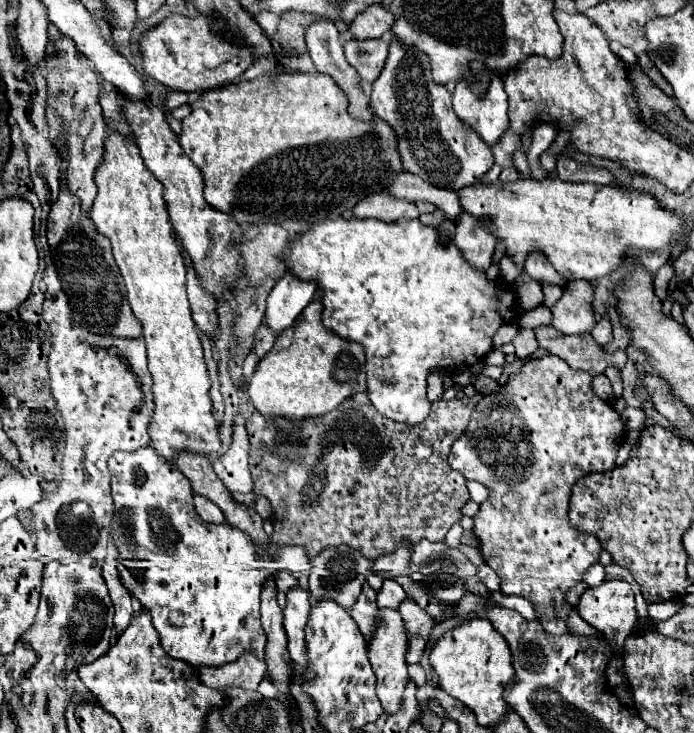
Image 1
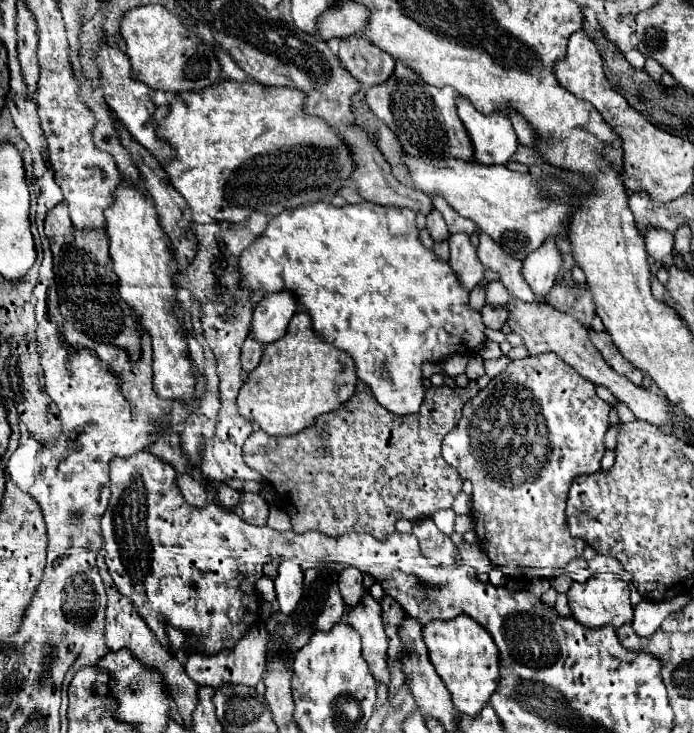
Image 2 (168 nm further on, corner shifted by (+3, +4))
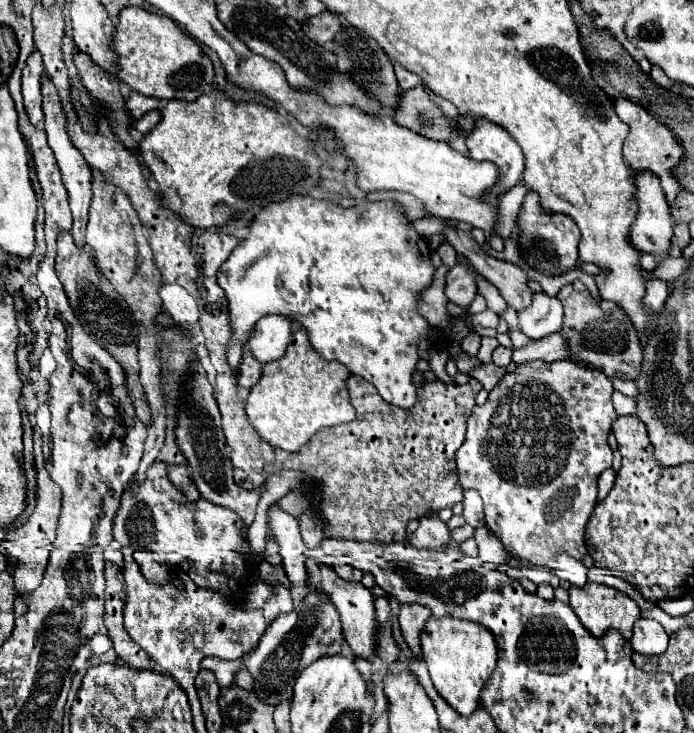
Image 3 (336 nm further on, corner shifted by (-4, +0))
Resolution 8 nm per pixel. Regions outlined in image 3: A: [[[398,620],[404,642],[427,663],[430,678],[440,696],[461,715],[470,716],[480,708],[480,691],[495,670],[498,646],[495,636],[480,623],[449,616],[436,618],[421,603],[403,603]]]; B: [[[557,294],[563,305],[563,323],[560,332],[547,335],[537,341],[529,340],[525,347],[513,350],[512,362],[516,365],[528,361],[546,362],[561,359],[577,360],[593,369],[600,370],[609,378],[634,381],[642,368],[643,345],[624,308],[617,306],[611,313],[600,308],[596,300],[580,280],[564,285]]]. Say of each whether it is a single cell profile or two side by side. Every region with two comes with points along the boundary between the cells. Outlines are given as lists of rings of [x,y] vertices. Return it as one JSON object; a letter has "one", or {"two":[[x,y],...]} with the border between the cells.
{"A":{"two":[[431,616],[425,621],[419,633],[420,654],[423,659]]},"B":{"two":[[558,332],[562,335],[567,350],[575,359]]}}

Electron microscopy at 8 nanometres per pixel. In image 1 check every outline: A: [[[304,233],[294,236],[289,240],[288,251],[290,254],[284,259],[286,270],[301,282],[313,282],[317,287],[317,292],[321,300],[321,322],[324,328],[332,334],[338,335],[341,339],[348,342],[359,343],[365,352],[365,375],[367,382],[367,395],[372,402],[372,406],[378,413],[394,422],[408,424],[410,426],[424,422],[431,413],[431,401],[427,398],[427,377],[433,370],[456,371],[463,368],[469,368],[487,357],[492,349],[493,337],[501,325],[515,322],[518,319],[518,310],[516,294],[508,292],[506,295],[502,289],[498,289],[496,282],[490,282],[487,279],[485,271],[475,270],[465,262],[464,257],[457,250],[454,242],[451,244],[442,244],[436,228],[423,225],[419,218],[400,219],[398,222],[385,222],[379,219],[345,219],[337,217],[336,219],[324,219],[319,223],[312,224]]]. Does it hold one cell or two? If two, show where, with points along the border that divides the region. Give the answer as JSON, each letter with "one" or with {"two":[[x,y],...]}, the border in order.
{"A":"one"}

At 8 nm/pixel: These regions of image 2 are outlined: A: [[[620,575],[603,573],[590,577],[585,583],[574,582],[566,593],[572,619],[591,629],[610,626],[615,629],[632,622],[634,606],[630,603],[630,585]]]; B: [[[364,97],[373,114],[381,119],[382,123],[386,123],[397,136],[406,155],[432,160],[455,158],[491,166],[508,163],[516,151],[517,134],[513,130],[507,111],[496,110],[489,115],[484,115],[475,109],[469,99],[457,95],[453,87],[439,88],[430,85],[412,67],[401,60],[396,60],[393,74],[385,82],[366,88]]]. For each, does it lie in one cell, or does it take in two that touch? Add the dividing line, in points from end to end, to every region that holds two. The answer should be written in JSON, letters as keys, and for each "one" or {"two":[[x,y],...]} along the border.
{"A":"one","B":{"two":[[457,95],[455,97],[456,110],[470,139],[475,160]]}}

